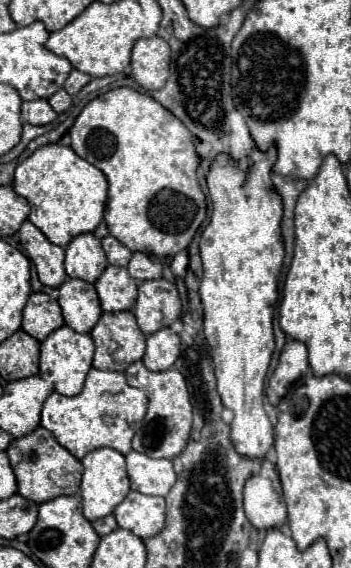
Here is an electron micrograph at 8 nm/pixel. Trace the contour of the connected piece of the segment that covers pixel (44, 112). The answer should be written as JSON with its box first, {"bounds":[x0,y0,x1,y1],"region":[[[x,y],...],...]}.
{"bounds":[22,98,56,126],"region":[[[38,98],[38,100],[30,100],[30,102],[22,102],[22,118],[28,124],[42,126],[42,124],[50,124],[52,120],[56,120],[56,112],[48,104],[48,100]]]}

